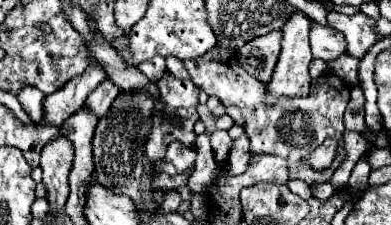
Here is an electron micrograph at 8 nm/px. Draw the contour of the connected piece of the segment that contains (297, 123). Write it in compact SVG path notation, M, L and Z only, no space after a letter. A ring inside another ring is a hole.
M213 47L207 51L207 55L199 59L191 59L183 63L189 71L191 81L195 87L203 89L209 97L217 97L225 105L237 105L247 121L247 133L251 137L251 153L267 153L267 155L283 155L289 161L289 173L293 179L301 179L309 185L317 183L329 183L333 171L345 161L345 149L343 149L343 113L349 103L349 89L347 85L337 79L335 75L327 73L319 79L311 81L311 93L303 99L277 99L275 103L269 103L265 99L265 85L253 79L237 61L237 53L227 47ZM335 137L339 141L339 155L335 157L335 163L331 165L331 171L317 173L311 171L303 159L319 145L319 139Z

